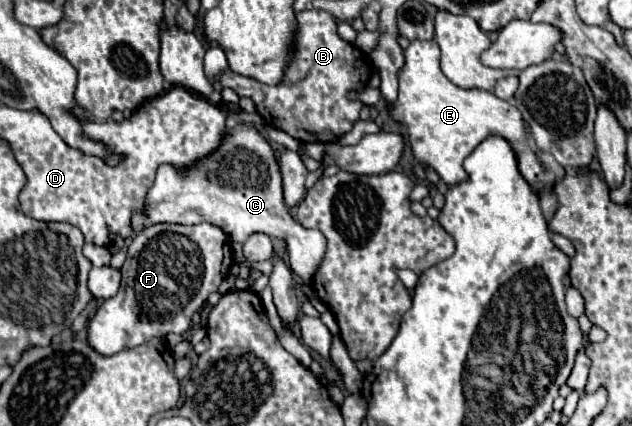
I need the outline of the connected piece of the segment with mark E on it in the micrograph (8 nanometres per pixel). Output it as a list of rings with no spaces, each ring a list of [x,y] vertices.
[[[414,40],[404,54],[406,64],[398,74],[400,92],[390,112],[400,124],[408,128],[408,142],[414,150],[414,156],[422,160],[422,164],[432,166],[448,186],[460,184],[468,180],[462,164],[472,154],[472,150],[488,136],[500,136],[508,140],[512,150],[516,152],[518,170],[530,184],[532,192],[540,196],[542,192],[554,190],[556,176],[542,166],[534,150],[528,146],[526,122],[516,106],[494,96],[492,92],[478,88],[464,90],[452,84],[440,70],[440,46],[436,44],[436,40]]]

